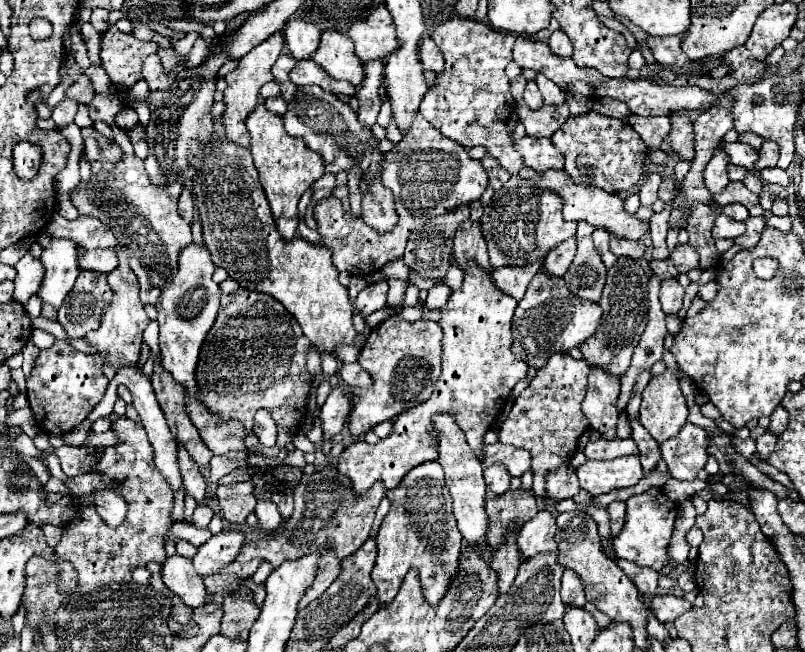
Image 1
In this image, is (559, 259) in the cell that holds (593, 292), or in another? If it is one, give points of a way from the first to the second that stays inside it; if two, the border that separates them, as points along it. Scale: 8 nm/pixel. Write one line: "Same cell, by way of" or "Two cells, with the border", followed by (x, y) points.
Two cells, with the border (563, 278), (566, 275), (568, 268), (571, 266), (572, 260), (574, 260), (574, 256), (576, 255), (577, 239)

